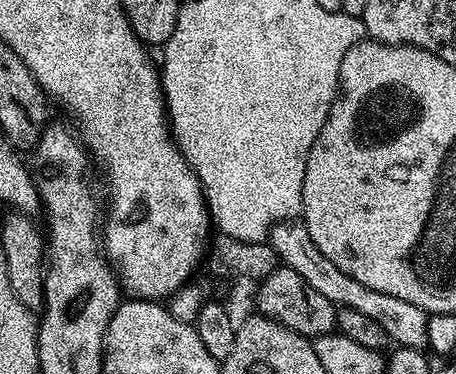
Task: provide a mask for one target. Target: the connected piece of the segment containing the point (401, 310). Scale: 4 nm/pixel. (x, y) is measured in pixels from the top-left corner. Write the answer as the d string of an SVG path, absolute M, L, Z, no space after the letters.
M304 220L281 221L273 227L267 238L268 243L278 255L280 264L284 268L295 271L321 292L331 303L338 307L351 307L351 311L360 311L375 319L379 327L383 327L386 338L400 347L424 350L427 346L427 319L429 314L425 310L415 307L415 303L407 303L404 299L395 299L395 295L383 295L383 291L371 291L371 287L363 287L363 283L351 279L351 275L343 275L315 243L311 243L311 231L307 231Z

